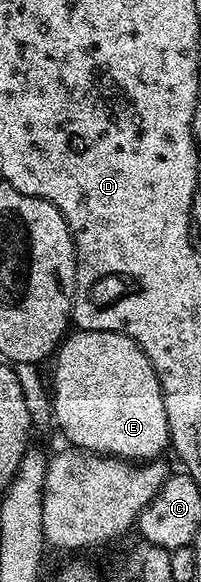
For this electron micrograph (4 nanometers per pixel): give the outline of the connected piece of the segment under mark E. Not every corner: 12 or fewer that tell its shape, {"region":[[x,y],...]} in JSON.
{"region":[[72,331],[50,377],[69,446],[132,463],[169,448],[150,359]]}

